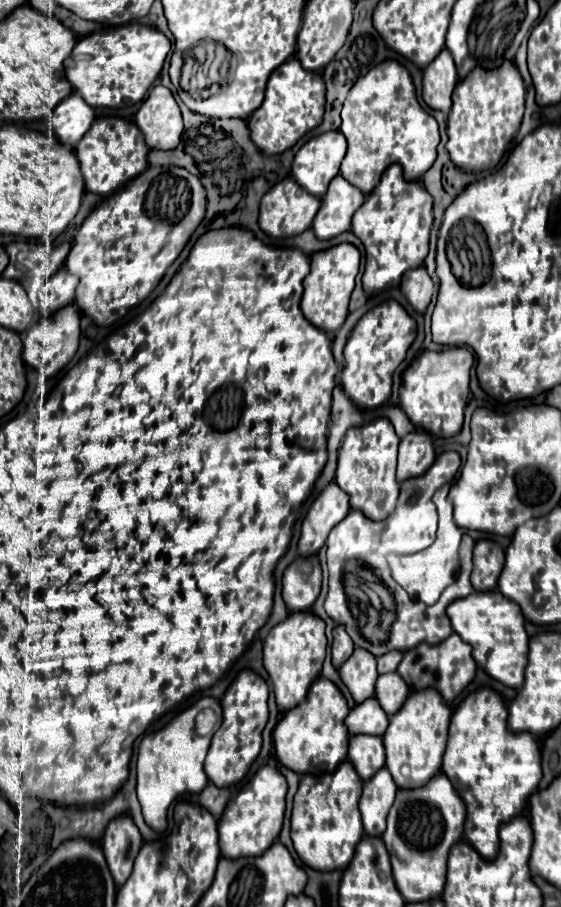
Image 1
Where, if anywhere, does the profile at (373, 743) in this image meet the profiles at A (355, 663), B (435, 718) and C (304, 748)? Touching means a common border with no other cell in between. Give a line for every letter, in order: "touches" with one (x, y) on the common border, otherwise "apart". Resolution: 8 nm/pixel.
A: apart
B: touches (384, 751)
C: touches (348, 746)

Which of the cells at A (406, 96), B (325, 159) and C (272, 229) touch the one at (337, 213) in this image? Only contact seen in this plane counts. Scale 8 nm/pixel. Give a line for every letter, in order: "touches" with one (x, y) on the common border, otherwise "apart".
A: touches (351, 183)
B: touches (328, 185)
C: touches (316, 213)

